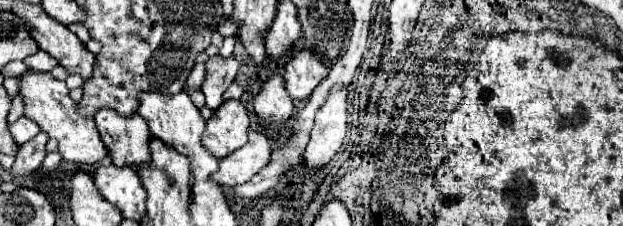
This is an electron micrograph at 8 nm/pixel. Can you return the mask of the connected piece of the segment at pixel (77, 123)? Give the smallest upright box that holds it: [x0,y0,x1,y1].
[19,70,107,166]

